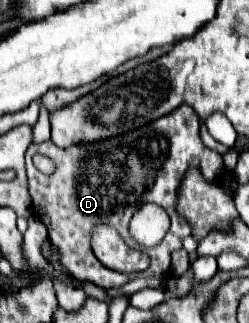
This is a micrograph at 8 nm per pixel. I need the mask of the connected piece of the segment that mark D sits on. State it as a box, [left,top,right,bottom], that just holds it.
[27,106,223,288]

